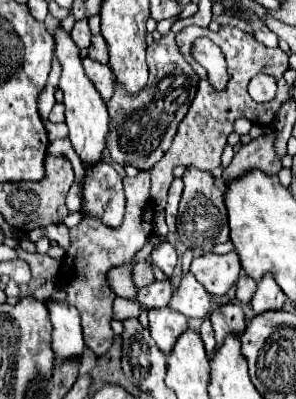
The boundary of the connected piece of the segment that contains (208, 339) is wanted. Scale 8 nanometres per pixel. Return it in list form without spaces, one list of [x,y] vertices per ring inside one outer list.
[[[206,317],[206,319],[204,319],[204,323],[202,323],[200,337],[202,337],[204,345],[206,345],[206,351],[208,351],[208,353],[212,353],[212,351],[214,351],[214,347],[216,347],[216,341],[214,341],[214,331],[212,331],[212,325],[210,325],[208,317]]]

